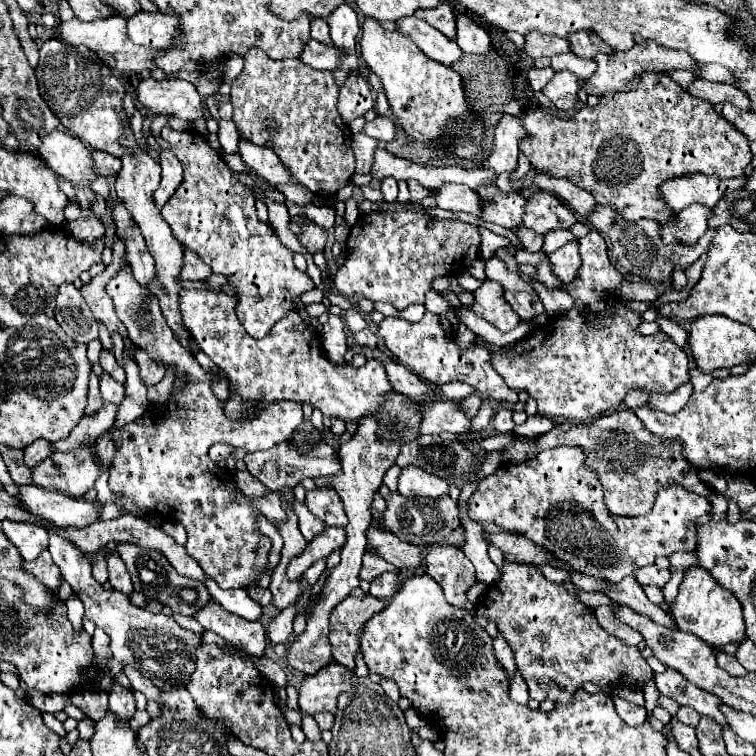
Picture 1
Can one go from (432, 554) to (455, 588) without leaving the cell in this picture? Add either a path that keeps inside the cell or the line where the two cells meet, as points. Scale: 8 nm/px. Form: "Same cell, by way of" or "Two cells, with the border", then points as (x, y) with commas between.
Same cell, by way of (447, 564)

